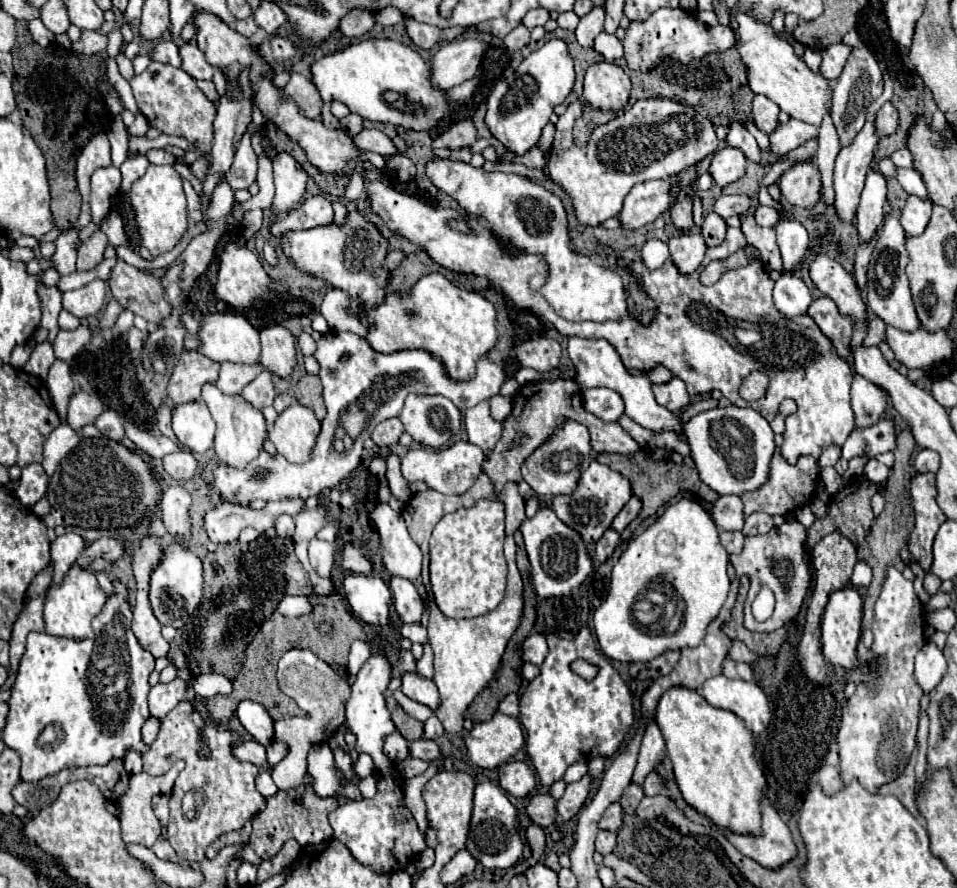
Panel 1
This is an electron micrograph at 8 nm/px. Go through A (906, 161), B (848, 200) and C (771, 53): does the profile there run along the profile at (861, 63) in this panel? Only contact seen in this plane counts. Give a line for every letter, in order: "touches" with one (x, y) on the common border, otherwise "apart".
A: apart
B: touches (856, 134)
C: touches (831, 98)

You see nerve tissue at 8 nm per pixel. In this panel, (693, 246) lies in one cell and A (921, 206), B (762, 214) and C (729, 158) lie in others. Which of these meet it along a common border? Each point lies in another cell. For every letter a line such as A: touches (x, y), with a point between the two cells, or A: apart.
A: apart
B: apart
C: apart

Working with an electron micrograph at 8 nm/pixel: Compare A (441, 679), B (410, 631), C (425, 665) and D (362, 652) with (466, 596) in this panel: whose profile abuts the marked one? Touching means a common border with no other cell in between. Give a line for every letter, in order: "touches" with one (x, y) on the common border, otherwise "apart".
A: touches (505, 577)
B: apart
C: apart
D: apart

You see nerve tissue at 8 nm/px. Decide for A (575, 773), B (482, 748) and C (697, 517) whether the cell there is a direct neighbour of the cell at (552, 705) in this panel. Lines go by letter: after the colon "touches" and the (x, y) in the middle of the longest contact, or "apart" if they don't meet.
A: touches (571, 765)
B: touches (523, 730)
C: touches (597, 643)

